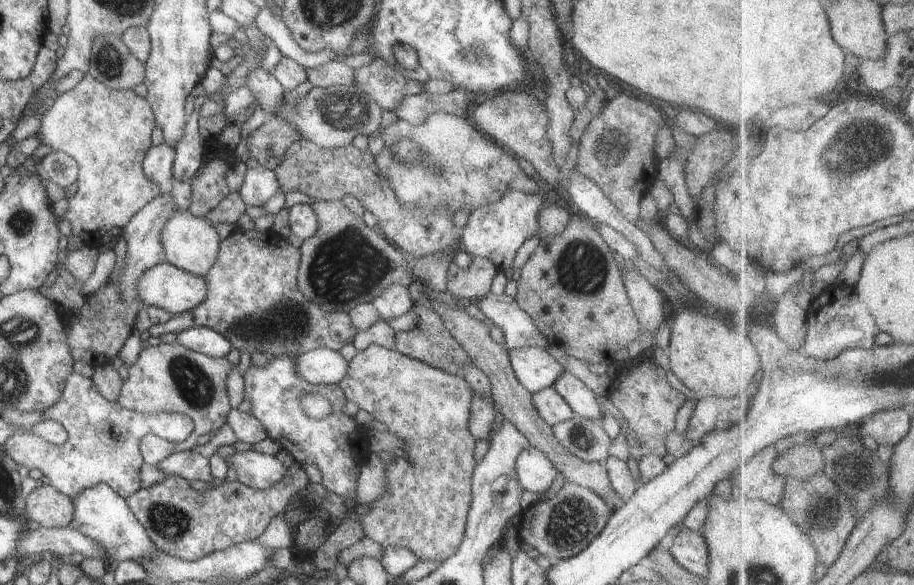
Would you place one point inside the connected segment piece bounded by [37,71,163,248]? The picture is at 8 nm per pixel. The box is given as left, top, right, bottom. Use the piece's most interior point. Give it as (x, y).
(107, 131)

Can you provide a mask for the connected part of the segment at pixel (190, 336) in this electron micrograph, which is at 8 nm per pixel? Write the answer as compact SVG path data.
M192 327L177 334L178 344L184 348L208 355L226 357L232 350L231 342L220 333L206 327Z

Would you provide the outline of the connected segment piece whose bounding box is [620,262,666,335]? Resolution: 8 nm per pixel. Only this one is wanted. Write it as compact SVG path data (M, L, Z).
M630 262L620 270L630 304L639 320L641 331L654 335L665 321L664 301L666 297L658 287L648 282Z

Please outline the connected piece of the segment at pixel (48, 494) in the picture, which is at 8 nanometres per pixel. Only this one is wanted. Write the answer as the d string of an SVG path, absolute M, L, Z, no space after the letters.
M50 484L36 487L29 495L25 506L25 521L44 528L68 527L71 523L74 503Z

